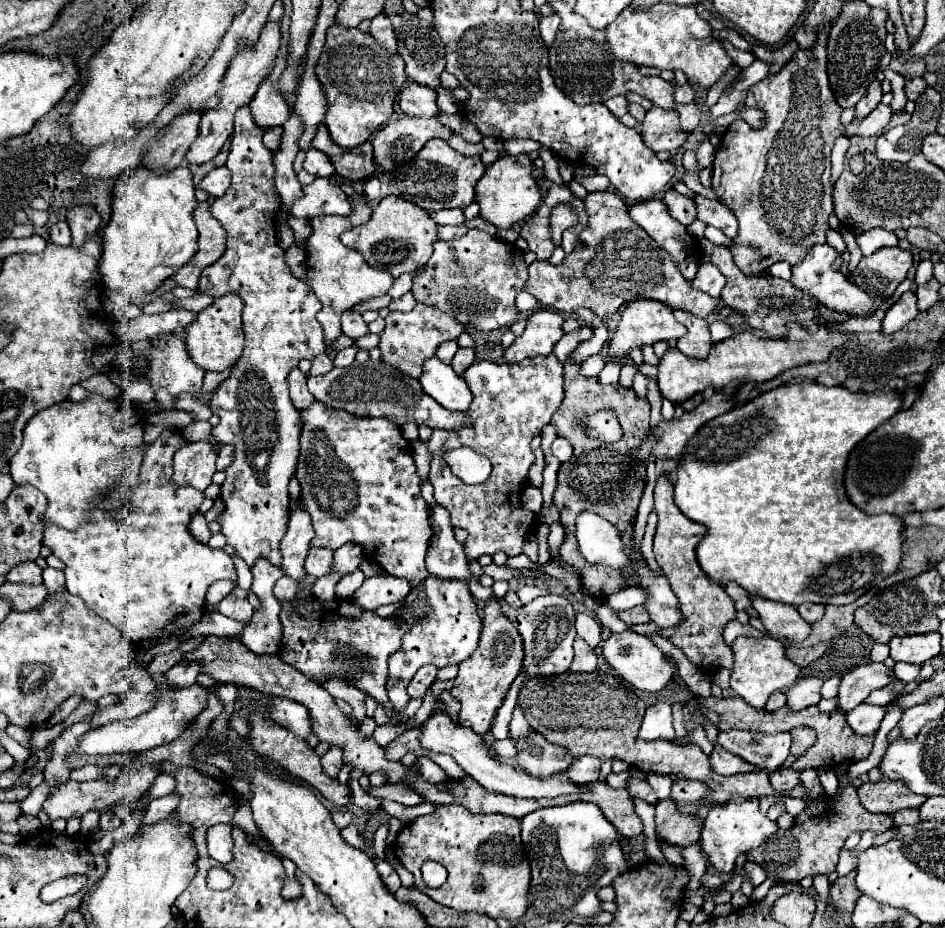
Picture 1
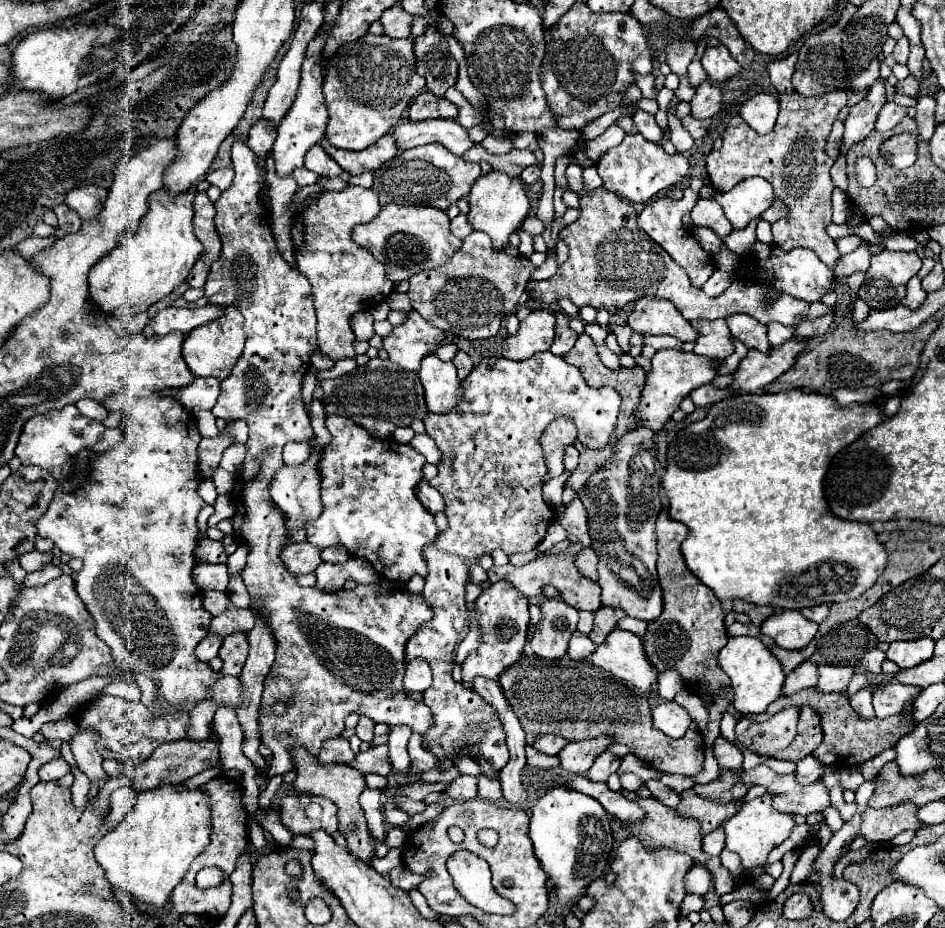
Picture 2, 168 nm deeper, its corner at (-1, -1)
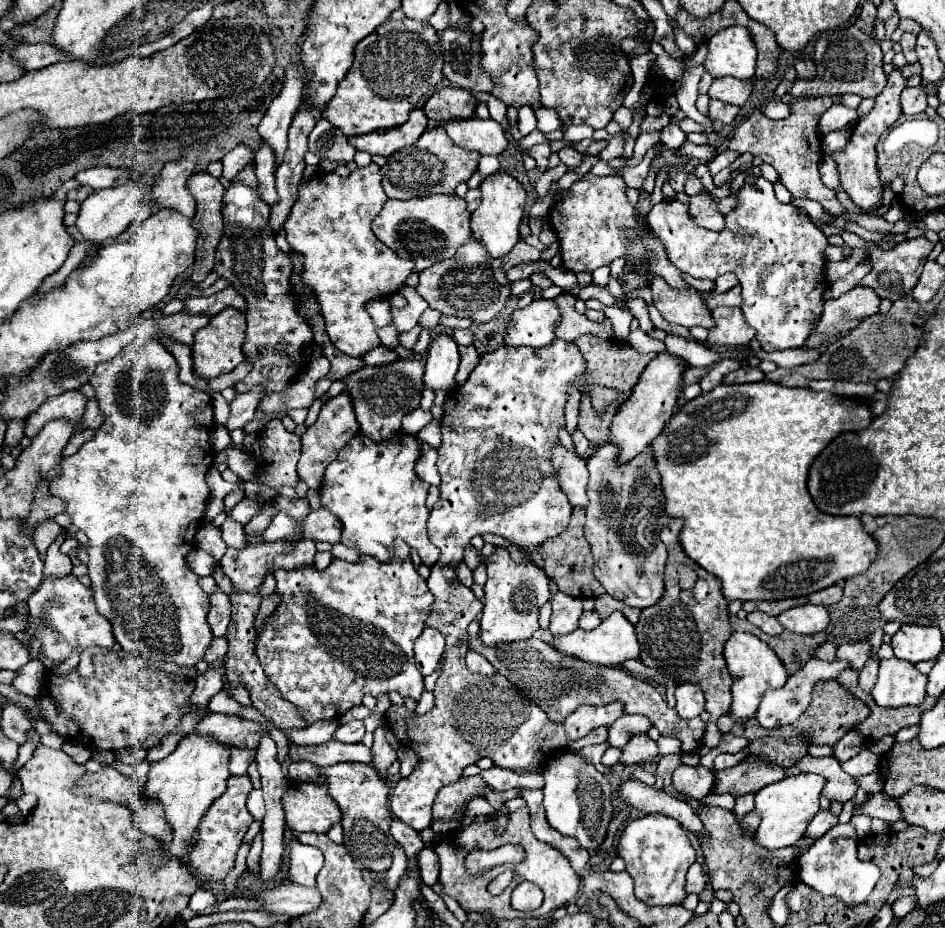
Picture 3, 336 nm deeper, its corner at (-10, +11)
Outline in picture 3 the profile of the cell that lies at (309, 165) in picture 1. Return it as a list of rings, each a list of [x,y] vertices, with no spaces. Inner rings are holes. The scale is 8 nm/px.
[[[320,119],[308,137],[308,147],[320,159],[330,159],[338,163],[352,161],[356,149],[348,143],[340,129],[334,129],[326,119]]]

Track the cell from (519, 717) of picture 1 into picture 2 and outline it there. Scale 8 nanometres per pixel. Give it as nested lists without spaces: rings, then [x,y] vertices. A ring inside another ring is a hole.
[[[543,735],[533,743],[533,747],[537,751],[543,751],[547,755],[557,755],[565,745],[567,745],[567,741],[563,737],[559,737],[559,735]]]

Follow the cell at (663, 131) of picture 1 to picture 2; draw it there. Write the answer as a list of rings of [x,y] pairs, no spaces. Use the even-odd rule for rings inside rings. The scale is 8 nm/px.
[[[691,115],[685,117],[685,119],[681,119],[681,121],[683,121],[683,127],[691,133],[693,139],[705,137],[707,131],[709,131],[709,127],[711,127],[711,119],[695,119]]]

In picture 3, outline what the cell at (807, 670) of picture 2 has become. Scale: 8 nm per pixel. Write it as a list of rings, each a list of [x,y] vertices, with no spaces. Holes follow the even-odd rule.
[[[830,643],[820,645],[820,647],[816,649],[814,657],[816,657],[816,659],[822,659],[822,661],[832,661],[832,659],[836,659],[836,645],[830,645]]]

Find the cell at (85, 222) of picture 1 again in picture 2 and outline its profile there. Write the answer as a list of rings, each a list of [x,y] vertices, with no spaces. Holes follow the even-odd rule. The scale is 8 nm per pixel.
[[[81,185],[81,189],[71,189],[65,203],[79,213],[81,219],[93,219],[99,213],[101,203],[105,201],[107,191],[97,185]]]

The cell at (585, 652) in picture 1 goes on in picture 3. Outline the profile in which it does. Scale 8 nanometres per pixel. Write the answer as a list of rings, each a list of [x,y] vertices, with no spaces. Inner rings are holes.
[[[584,611],[584,613],[582,613],[582,617],[580,617],[580,627],[582,627],[584,631],[592,631],[592,629],[596,629],[598,625],[600,625],[600,617],[598,617],[596,611]]]

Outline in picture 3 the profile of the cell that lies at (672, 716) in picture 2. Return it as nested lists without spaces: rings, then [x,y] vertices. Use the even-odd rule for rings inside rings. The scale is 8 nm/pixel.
[[[682,683],[676,689],[676,713],[682,719],[694,719],[704,711],[704,693],[692,685],[692,683]]]

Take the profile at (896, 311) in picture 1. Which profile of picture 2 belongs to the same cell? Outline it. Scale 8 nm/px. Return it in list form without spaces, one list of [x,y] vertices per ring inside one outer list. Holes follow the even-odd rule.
[[[915,275],[909,283],[907,283],[907,295],[905,295],[905,299],[901,301],[905,307],[909,307],[909,309],[917,309],[923,301],[925,301],[925,297],[927,297],[927,293],[923,291],[923,287],[921,287],[921,279]]]

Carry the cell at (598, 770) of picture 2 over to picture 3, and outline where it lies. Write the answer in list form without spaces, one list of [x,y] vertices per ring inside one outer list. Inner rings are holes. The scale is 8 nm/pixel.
[[[634,735],[624,747],[622,747],[622,757],[620,765],[634,765],[634,763],[644,763],[648,757],[654,757],[658,753],[656,741],[652,741],[648,735]]]

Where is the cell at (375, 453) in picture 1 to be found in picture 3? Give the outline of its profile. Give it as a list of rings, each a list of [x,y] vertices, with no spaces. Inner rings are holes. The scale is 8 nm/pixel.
[[[358,433],[340,449],[338,459],[326,469],[320,503],[322,509],[328,509],[342,521],[344,545],[354,545],[360,553],[384,563],[394,555],[394,541],[402,539],[408,547],[418,551],[424,565],[432,567],[438,561],[440,553],[426,535],[426,521],[430,515],[426,509],[426,495],[430,485],[420,481],[414,473],[414,465],[422,453],[420,447],[422,441],[406,433],[396,433],[382,443]]]

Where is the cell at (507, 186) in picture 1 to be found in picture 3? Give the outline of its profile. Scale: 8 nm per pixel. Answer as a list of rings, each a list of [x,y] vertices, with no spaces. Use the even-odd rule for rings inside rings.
[[[498,171],[490,177],[486,177],[480,183],[480,191],[482,191],[482,201],[478,205],[478,209],[472,213],[472,235],[474,239],[484,241],[486,251],[492,257],[502,257],[506,253],[512,251],[512,247],[520,241],[520,233],[518,233],[518,223],[522,221],[524,215],[524,207],[526,207],[526,189],[522,183],[518,183],[512,175]]]

